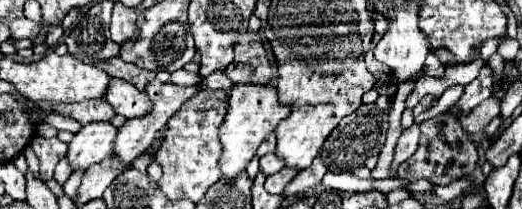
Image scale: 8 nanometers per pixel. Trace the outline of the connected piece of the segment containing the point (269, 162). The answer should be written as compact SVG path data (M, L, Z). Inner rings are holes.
M269 152L269 154L265 154L265 156L261 158L261 170L263 170L265 174L275 174L275 172L279 172L281 168L285 168L285 164L283 164L283 160L281 160L275 152Z

